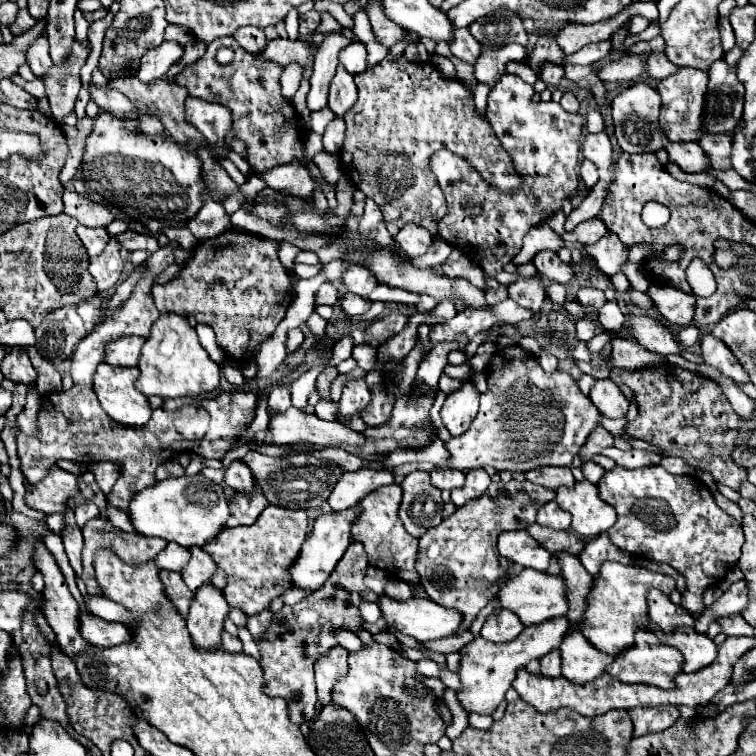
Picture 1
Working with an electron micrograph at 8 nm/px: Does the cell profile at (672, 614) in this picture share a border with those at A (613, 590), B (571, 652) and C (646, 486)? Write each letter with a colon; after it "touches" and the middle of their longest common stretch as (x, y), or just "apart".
A: touches (647, 599)
B: apart
C: touches (685, 609)

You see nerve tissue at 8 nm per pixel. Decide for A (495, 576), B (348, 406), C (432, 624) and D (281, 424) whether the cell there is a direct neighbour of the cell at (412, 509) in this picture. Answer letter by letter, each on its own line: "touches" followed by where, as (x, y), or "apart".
A: touches (431, 526)
B: apart
C: apart
D: apart

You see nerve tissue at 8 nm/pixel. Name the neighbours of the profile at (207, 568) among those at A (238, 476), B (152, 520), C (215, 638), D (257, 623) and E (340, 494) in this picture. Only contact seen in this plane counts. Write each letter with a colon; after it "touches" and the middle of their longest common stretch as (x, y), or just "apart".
A: apart
B: touches (197, 546)
C: touches (202, 586)
D: apart
E: apart

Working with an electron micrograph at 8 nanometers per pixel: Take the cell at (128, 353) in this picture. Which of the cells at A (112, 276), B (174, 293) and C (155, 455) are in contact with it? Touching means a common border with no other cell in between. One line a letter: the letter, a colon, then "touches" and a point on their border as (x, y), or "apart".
A: apart
B: apart
C: touches (120, 338)

